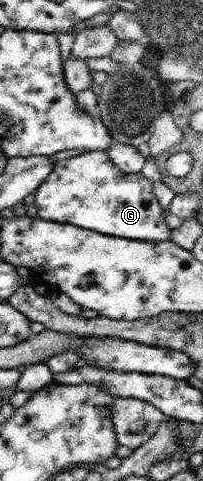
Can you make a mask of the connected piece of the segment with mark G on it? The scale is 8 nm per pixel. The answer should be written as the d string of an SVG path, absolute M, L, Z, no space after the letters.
M106 150L87 151L57 161L55 171L33 194L36 215L45 221L78 225L130 240L167 239L170 229L153 193L153 183L142 171L127 173L121 170L109 159Z

